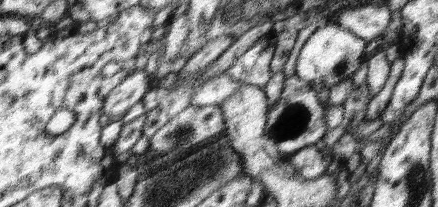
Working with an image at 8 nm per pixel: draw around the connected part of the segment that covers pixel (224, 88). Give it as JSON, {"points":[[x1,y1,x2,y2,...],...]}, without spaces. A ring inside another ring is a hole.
{"points":[[224,71,217,77,212,77,204,83,203,87,195,90,193,106,220,105,227,97,231,97,234,91,240,88,242,82,231,79,231,76]]}

